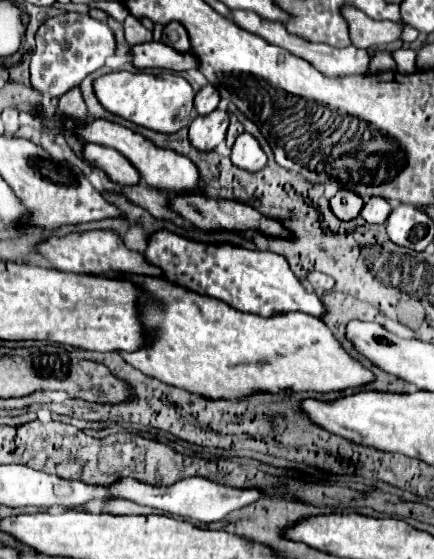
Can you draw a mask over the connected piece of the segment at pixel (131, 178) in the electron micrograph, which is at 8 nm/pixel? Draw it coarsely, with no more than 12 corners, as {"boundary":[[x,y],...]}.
{"boundary":[[84,144],[84,158],[118,184],[140,182],[138,170],[118,150]]}

